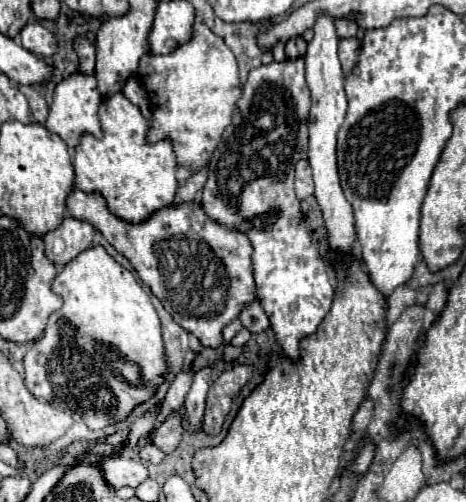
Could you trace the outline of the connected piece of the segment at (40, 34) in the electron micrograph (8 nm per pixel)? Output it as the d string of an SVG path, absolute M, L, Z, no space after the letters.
M31 21L27 23L21 33L19 33L19 39L21 39L21 45L35 53L35 55L41 55L41 57L51 57L55 51L57 51L57 41L55 41L55 35L45 29L39 21Z

